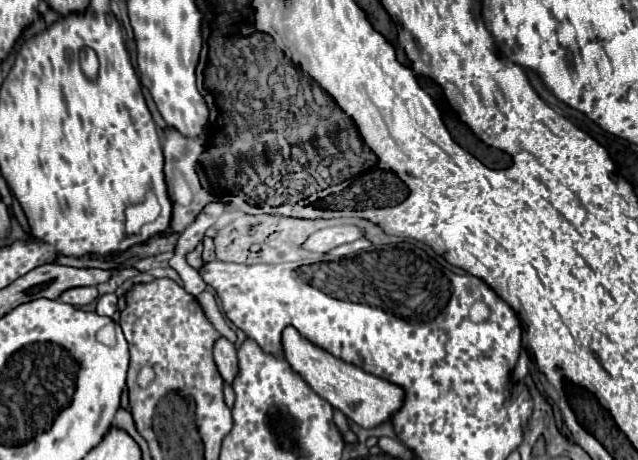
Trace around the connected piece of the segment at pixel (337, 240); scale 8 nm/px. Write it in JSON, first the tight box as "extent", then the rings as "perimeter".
{"extent":[304,226,364,254],"perimeter":[[[332,226],[332,228],[324,228],[314,232],[304,248],[310,252],[318,252],[318,254],[326,254],[336,246],[342,246],[346,242],[354,242],[358,238],[364,236],[364,230],[358,226]]]}

